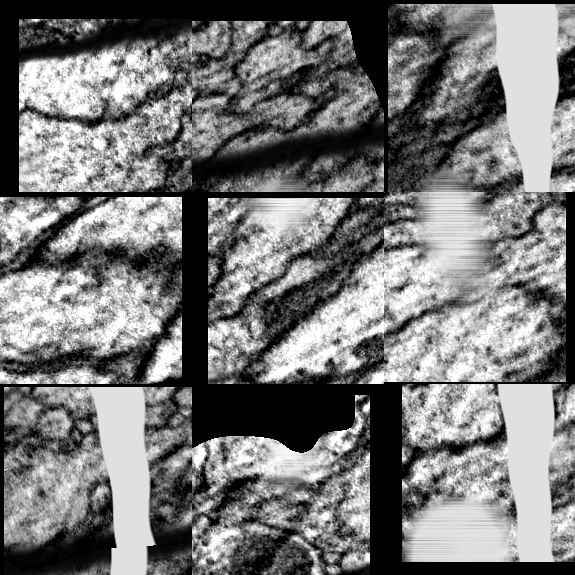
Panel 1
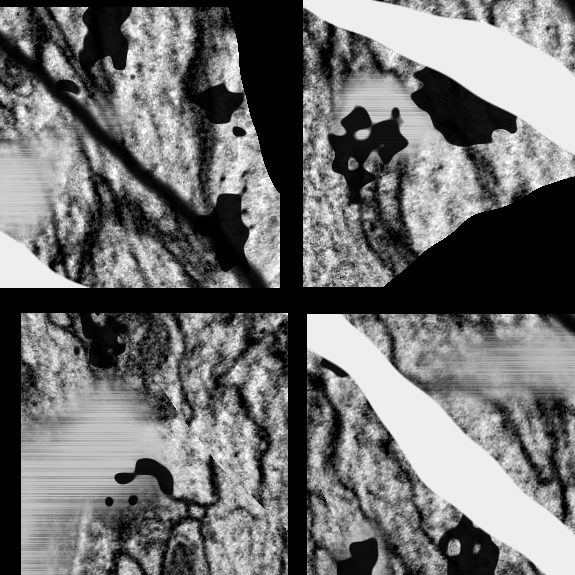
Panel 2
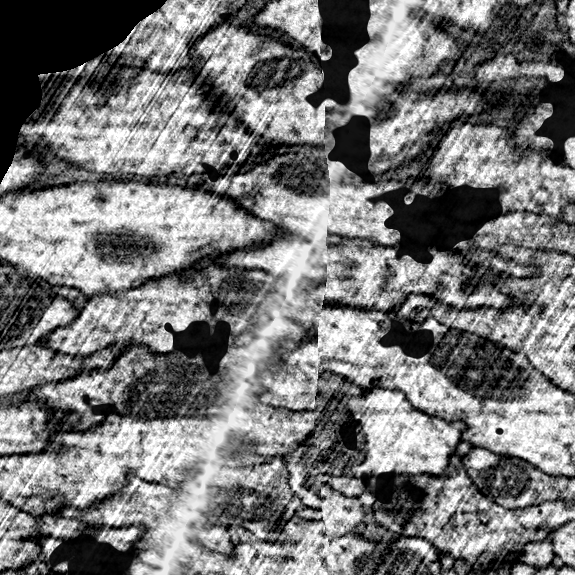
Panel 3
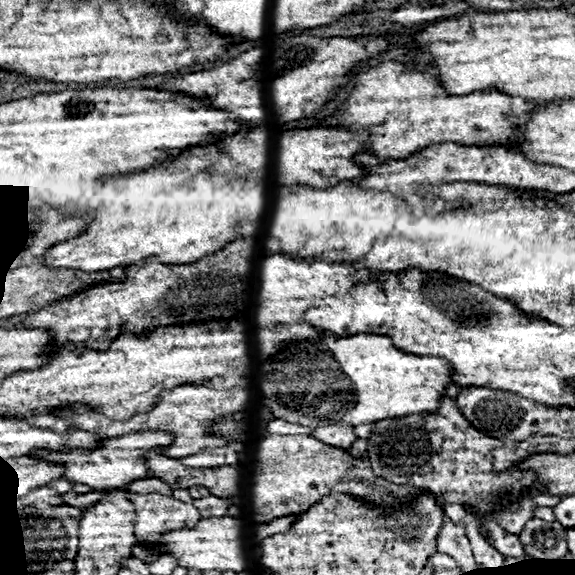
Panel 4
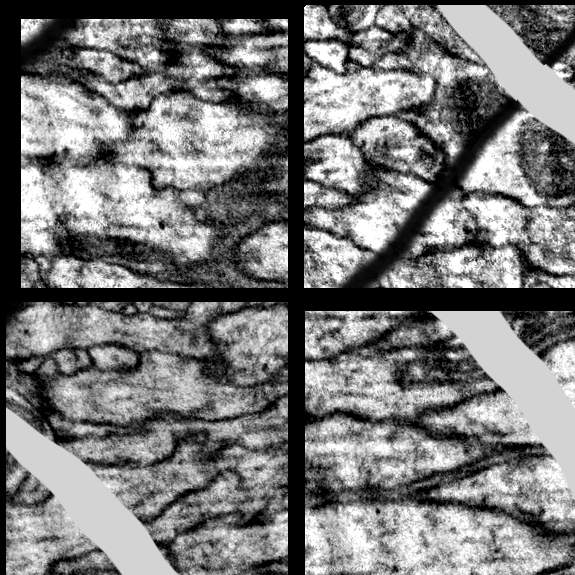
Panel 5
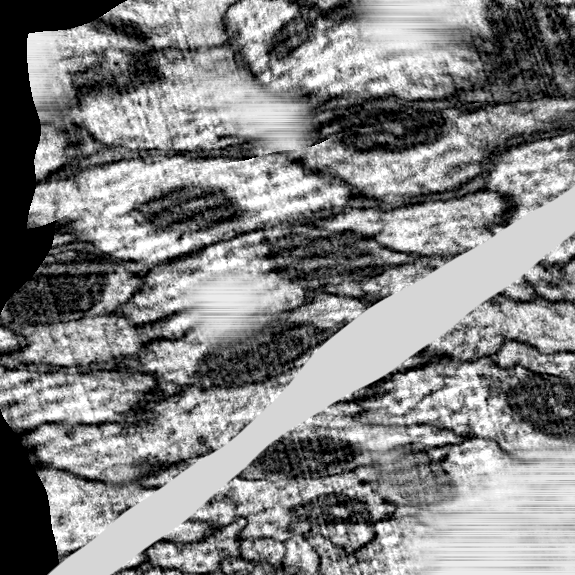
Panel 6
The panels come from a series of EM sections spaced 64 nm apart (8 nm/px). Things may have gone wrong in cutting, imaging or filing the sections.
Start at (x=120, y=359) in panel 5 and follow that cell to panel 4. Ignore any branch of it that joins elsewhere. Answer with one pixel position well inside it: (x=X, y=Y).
(x=222, y=457)

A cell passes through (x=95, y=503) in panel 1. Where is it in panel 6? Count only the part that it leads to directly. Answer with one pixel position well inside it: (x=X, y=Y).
(x=300, y=558)

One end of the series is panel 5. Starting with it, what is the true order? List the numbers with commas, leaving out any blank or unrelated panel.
5, 2, 1, 4, 3, 6

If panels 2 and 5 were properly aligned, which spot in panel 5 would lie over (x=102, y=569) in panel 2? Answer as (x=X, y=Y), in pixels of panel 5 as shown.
(x=419, y=65)

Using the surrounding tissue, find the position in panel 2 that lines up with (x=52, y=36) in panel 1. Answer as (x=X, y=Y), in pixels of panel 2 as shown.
(x=173, y=553)

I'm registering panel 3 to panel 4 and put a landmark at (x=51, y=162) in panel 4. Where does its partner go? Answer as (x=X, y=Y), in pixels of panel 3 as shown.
(x=72, y=249)

